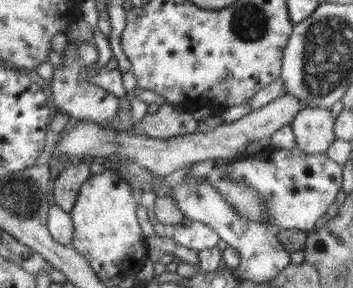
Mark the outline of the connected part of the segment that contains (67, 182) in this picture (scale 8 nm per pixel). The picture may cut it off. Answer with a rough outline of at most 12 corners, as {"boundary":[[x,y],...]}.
{"boundary":[[89,162],[63,169],[55,179],[53,204],[70,212],[82,183]]}

